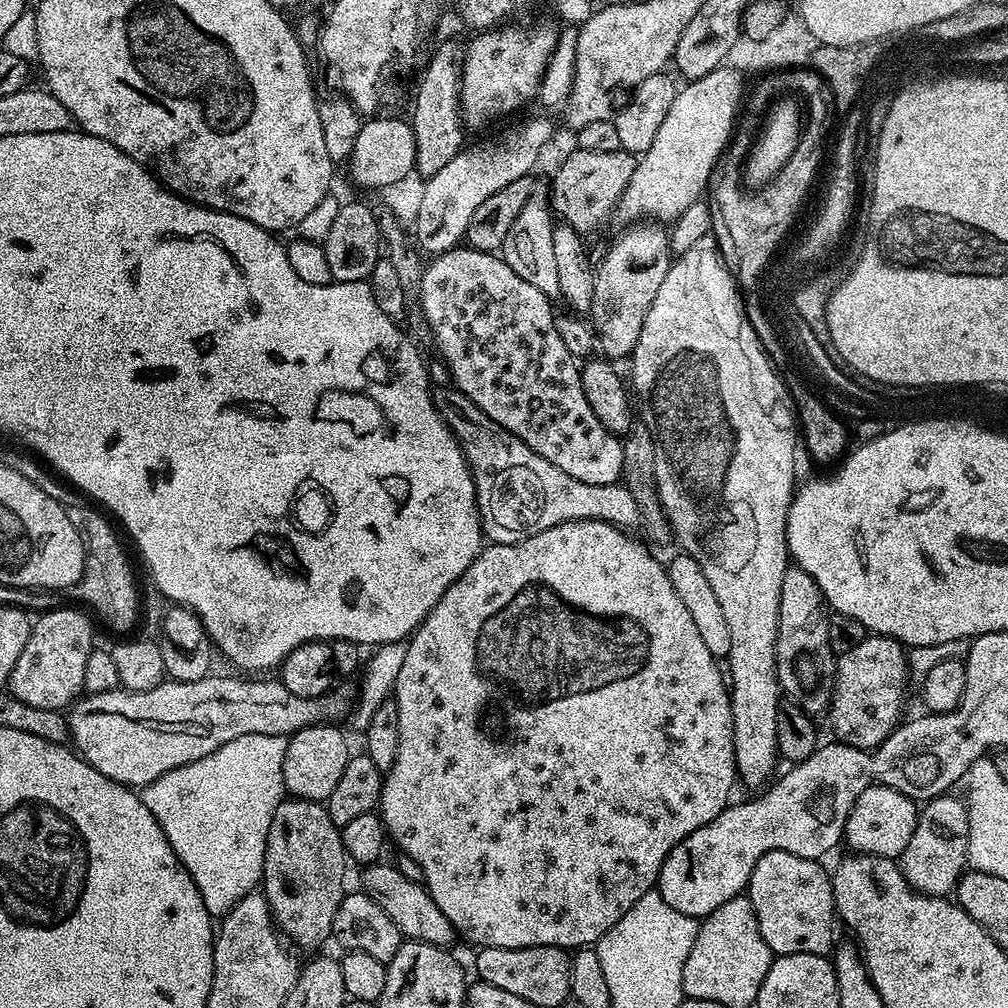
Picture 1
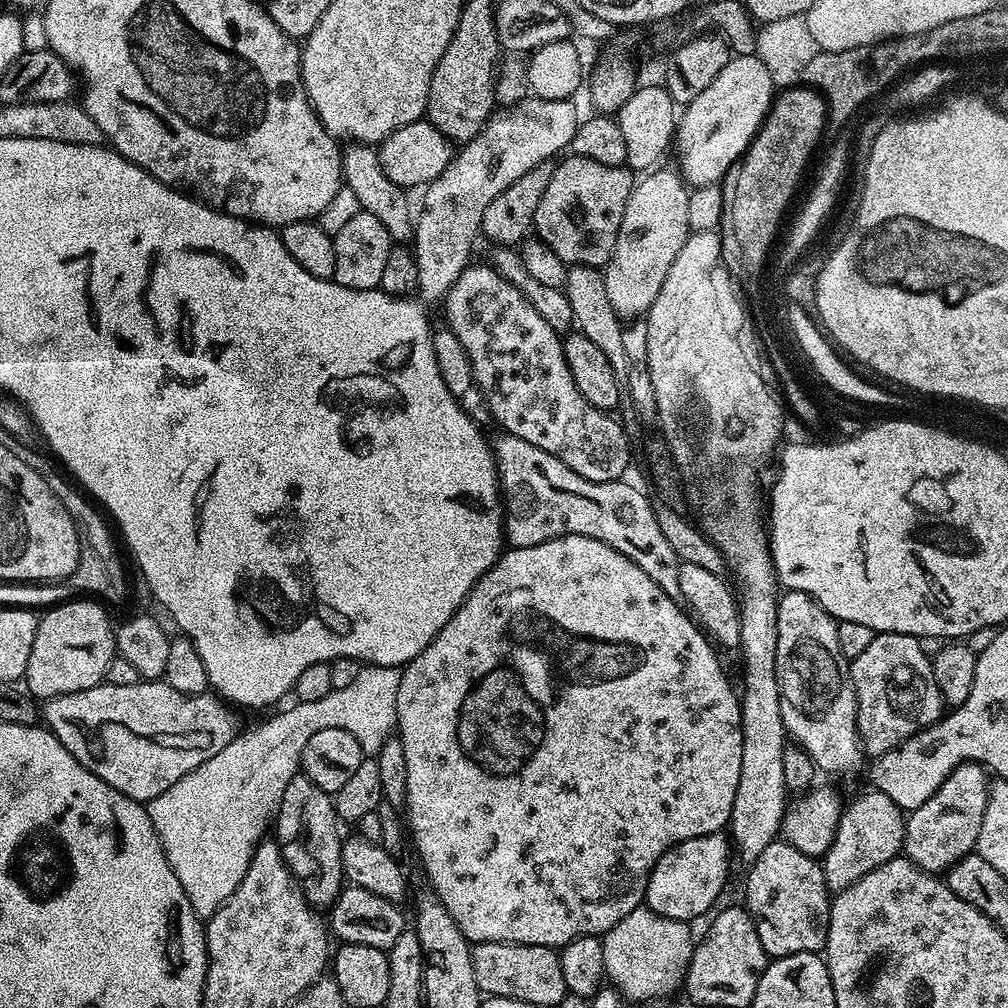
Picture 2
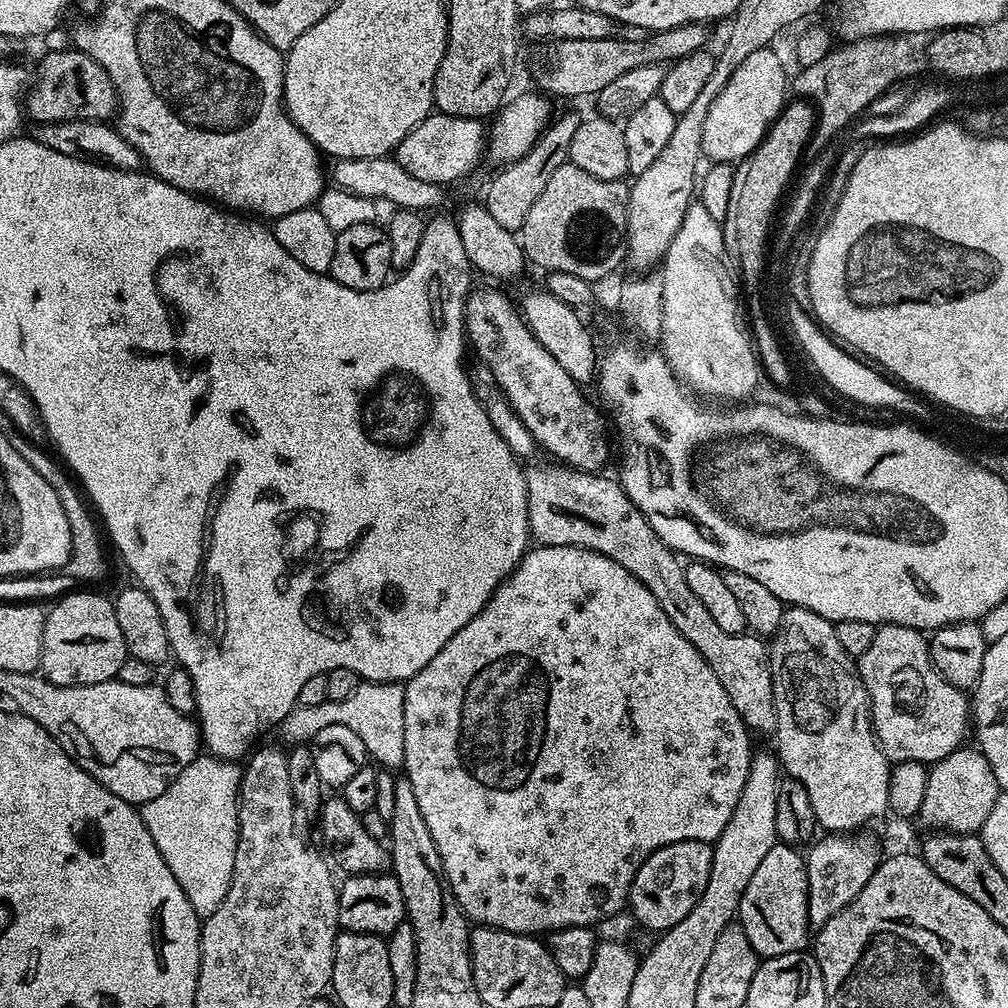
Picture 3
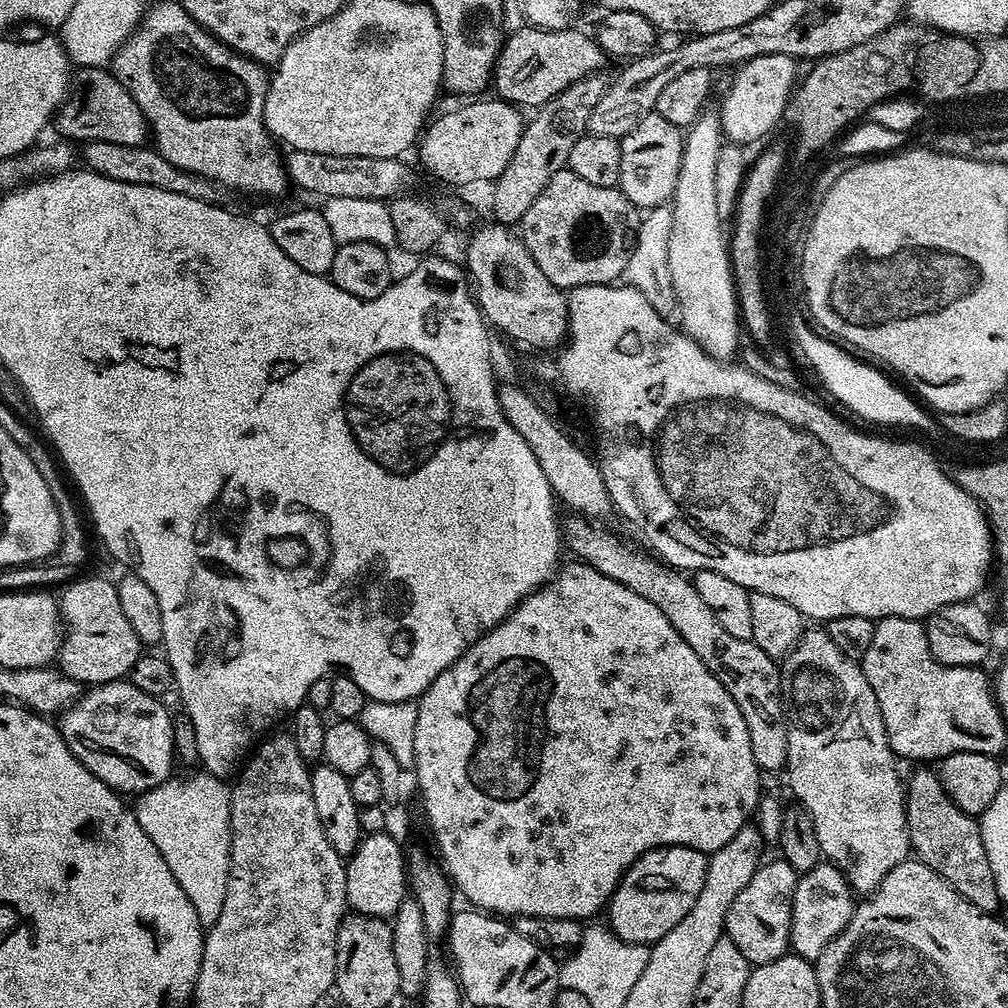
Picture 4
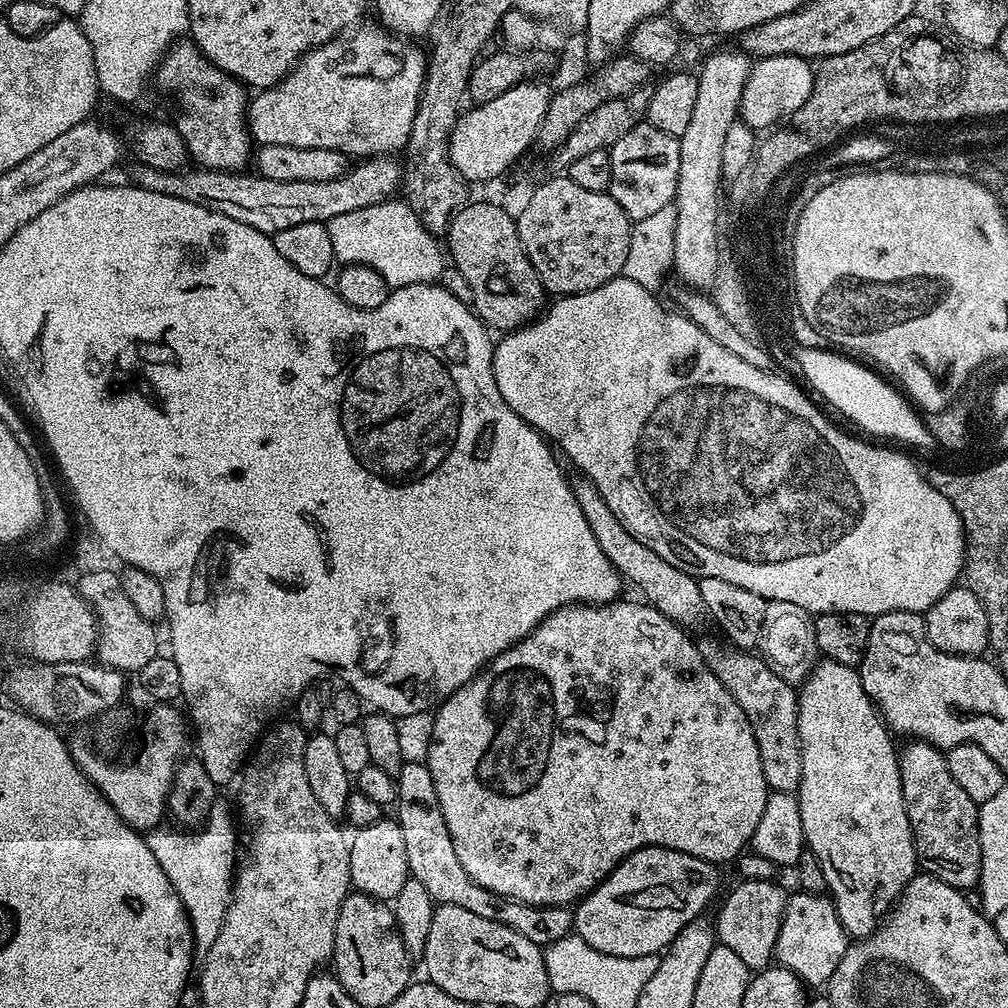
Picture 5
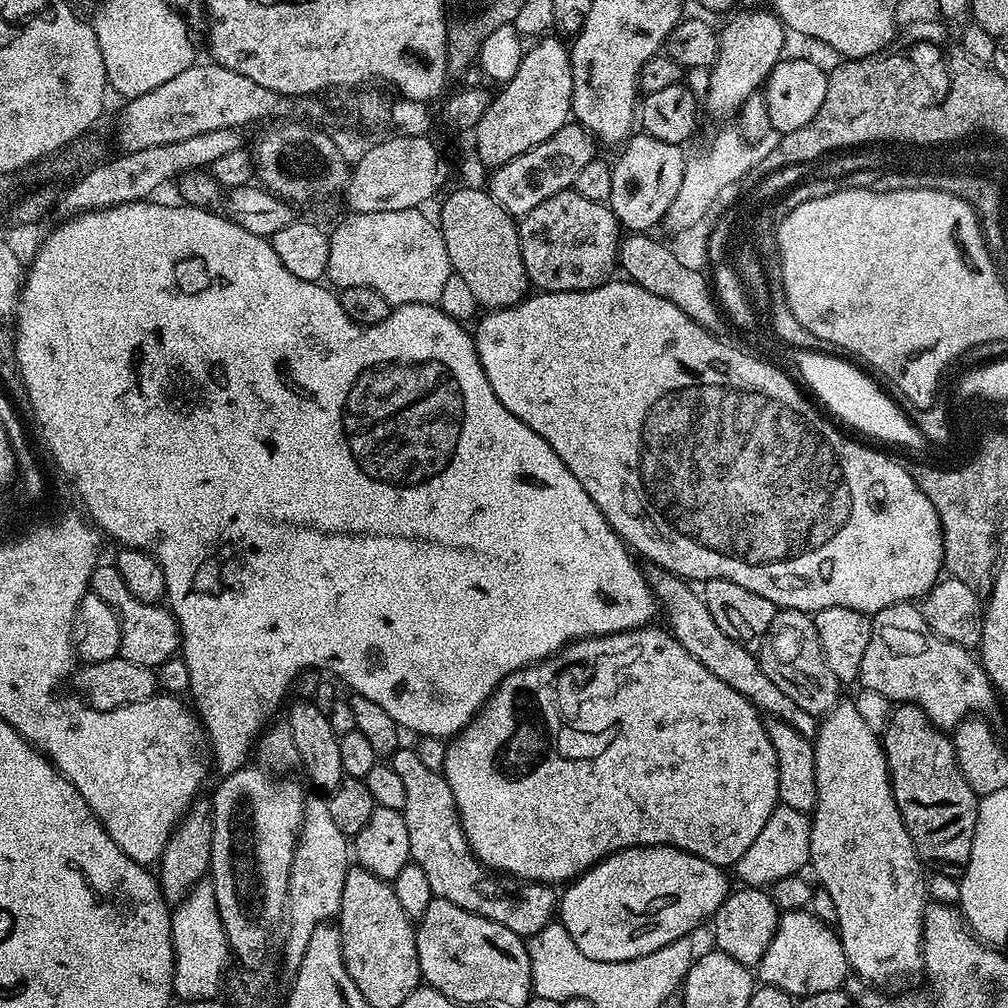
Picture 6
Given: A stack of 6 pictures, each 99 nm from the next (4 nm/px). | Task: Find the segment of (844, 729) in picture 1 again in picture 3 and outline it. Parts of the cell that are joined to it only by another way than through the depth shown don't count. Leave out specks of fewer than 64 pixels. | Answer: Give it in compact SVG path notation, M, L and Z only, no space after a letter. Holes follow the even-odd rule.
M879 625L873 644L858 658L858 667L872 709L872 730L893 765L918 760L931 766L965 743L964 735L970 732L969 697L965 689L946 682L932 665L928 640L921 629Z

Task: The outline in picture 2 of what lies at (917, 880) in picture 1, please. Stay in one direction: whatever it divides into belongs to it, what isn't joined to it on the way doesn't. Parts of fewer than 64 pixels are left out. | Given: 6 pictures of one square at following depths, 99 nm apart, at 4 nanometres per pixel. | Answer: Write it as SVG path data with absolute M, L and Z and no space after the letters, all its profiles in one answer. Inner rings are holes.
M959 764L918 810L907 813L903 855L908 855L915 867L929 874L947 873L962 857L973 855L978 834L982 834L989 787L989 773L981 765Z

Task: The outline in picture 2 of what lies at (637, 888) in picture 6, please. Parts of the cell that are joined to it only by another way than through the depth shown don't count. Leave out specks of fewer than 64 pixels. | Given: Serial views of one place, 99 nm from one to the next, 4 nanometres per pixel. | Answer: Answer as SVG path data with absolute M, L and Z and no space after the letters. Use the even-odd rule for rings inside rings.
M723 831L675 844L666 850L666 854L662 854L662 858L658 858L648 879L644 904L650 910L675 920L693 922L699 916L707 917L717 907L716 899L728 884L728 867L732 864L732 856L734 860L734 849Z

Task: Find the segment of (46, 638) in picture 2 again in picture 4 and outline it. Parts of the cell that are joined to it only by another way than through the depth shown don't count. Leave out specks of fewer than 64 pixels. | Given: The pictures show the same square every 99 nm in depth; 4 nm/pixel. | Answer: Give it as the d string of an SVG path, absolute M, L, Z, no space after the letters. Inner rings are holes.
M88 576L70 585L64 597L59 597L58 603L62 624L66 629L60 641L59 671L77 680L81 686L125 679L131 673L134 662L138 662L142 645L126 614L122 614L115 583L111 579L103 580L100 576Z

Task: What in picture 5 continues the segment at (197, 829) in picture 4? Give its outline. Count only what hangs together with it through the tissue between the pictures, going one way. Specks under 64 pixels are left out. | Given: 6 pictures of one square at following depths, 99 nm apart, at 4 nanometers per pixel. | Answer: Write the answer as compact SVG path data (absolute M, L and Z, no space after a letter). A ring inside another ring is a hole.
M217 802L210 810L207 822L199 830L164 827L151 829L146 839L150 850L154 850L154 858L158 858L158 866L166 870L166 878L170 878L170 886L174 886L186 910L192 927L195 951L204 954L210 946L214 946L214 938L222 934L222 922L232 900L234 865L237 863L236 834L232 830L232 816L224 802Z

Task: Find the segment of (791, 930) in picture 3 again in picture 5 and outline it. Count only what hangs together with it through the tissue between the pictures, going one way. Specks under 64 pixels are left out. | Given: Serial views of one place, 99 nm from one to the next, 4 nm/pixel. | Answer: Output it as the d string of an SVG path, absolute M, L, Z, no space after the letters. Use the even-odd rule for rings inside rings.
M745 879L732 893L724 900L720 913L714 920L714 931L719 943L724 944L750 970L767 968L773 963L776 954L776 943L778 942L778 930L782 926L784 917L784 902L786 892L777 885L775 879L758 881Z

